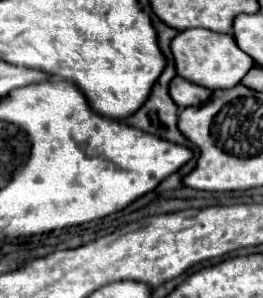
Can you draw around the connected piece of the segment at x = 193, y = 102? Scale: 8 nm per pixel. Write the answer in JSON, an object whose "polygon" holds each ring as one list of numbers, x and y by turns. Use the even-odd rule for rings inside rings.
{"polygon":[[174,77,170,81,170,97,180,109,204,105,210,99,210,95,212,95,210,89,192,85,190,81,184,81,182,77]]}

